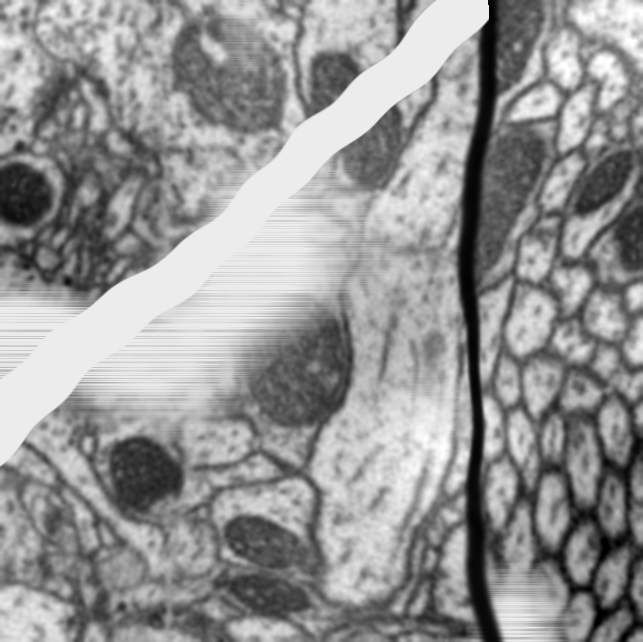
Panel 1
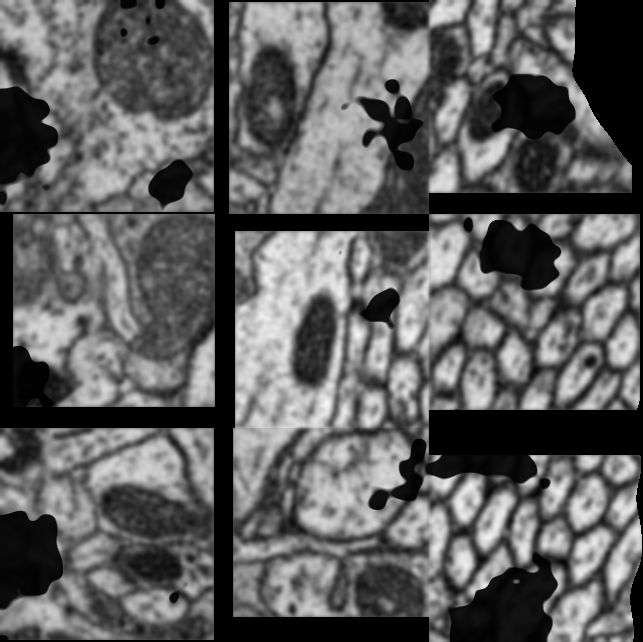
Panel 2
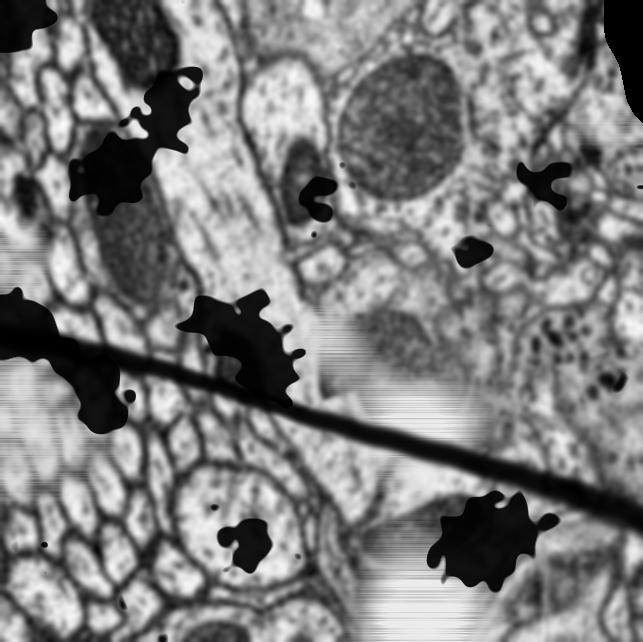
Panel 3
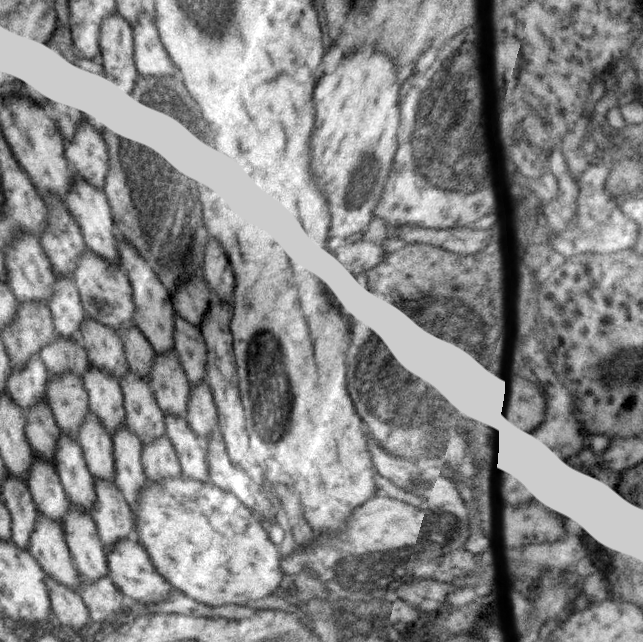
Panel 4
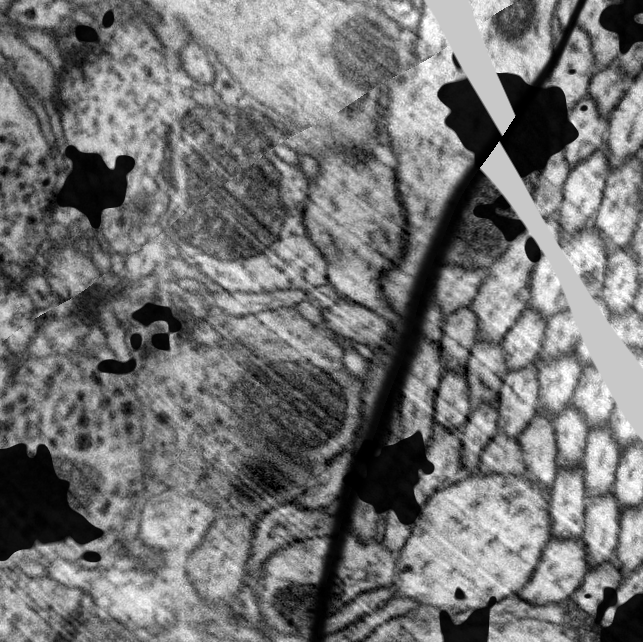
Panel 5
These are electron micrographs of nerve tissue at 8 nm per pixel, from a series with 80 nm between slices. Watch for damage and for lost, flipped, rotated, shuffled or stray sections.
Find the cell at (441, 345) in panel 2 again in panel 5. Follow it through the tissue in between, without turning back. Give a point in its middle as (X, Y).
(564, 330)

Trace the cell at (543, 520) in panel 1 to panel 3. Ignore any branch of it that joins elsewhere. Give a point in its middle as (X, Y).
(124, 444)

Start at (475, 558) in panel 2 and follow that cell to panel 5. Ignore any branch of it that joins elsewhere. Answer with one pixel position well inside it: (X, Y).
(604, 511)

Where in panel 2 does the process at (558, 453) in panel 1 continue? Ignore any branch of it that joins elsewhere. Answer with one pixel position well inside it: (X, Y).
(447, 368)

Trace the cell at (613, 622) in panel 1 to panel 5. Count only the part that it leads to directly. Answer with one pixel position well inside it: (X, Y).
(639, 539)

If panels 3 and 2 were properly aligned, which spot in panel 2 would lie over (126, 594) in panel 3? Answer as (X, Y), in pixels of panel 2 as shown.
(458, 585)

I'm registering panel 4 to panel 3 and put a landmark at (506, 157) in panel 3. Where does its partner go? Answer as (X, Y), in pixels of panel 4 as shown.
(548, 104)

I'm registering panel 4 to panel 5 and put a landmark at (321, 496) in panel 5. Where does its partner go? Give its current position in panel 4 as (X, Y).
(382, 464)

